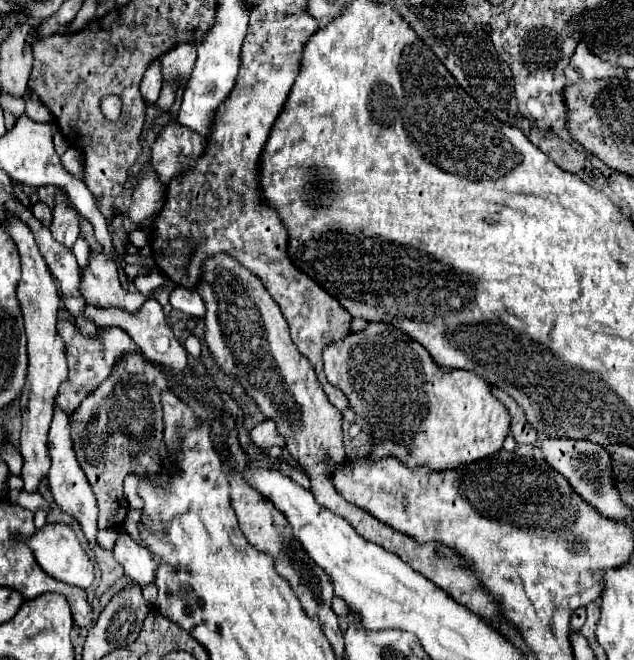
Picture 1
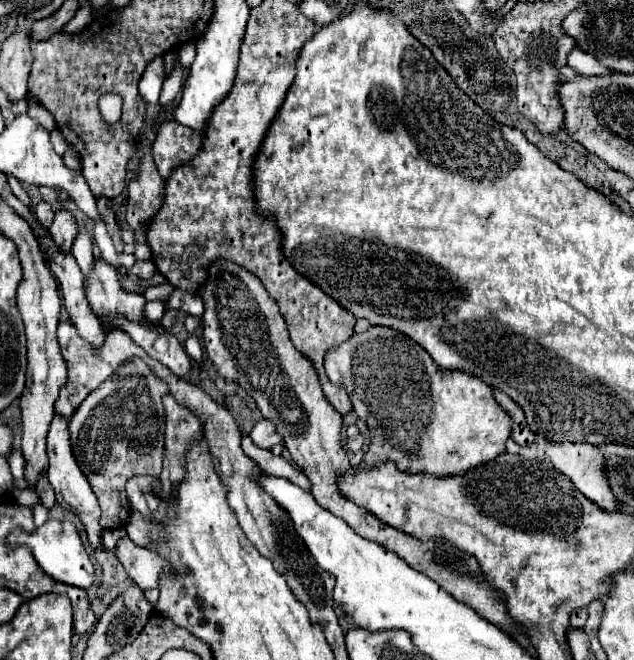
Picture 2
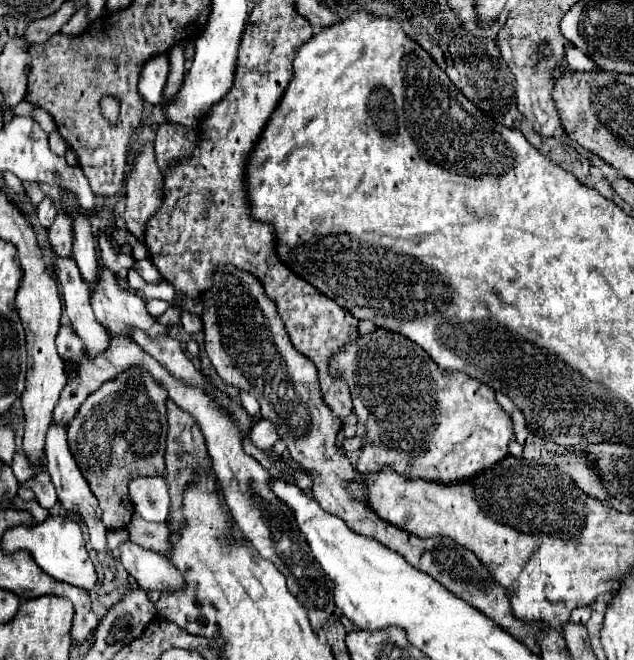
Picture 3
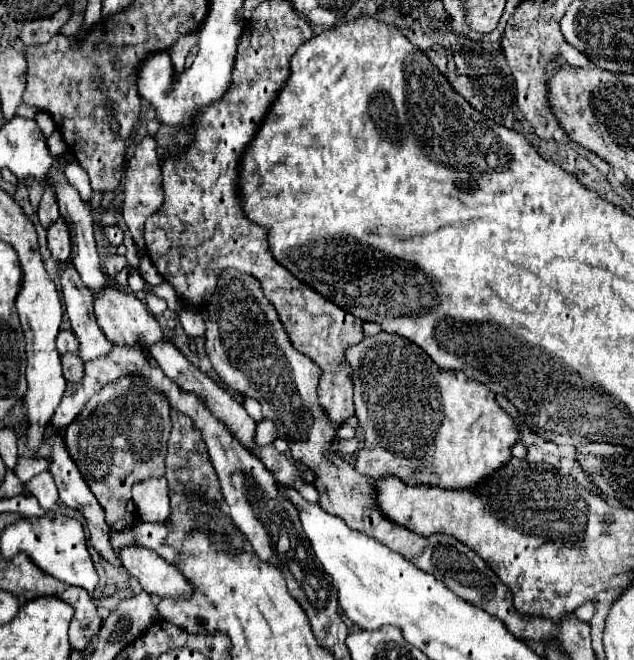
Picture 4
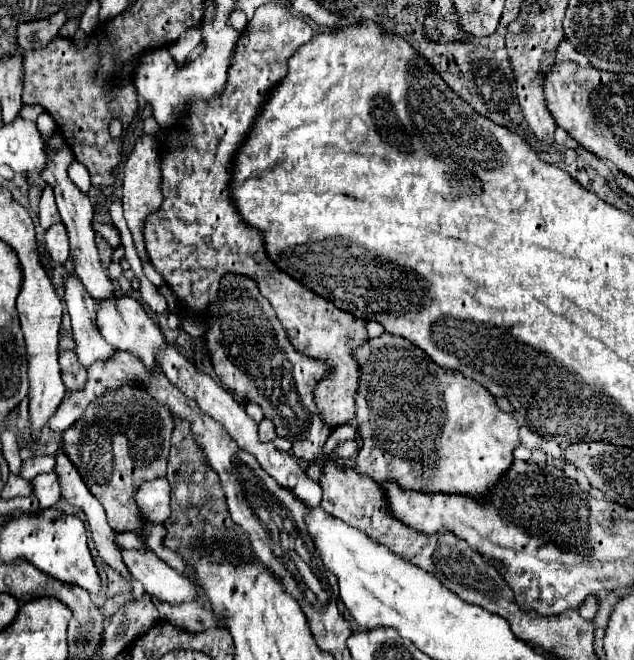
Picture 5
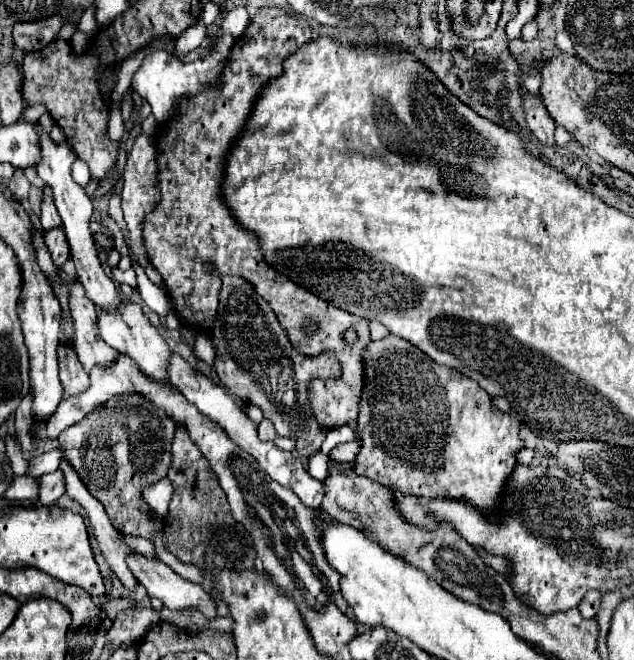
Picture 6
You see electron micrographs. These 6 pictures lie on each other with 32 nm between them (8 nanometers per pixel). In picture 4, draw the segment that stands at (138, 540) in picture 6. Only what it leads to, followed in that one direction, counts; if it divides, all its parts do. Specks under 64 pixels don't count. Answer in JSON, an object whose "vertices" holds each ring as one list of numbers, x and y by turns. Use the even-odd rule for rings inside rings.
{"vertices":[[129,528,121,530,120,532,111,530,110,543,112,544,114,550,116,550,116,553,119,553,122,547,136,545,133,534,131,533,132,531]]}

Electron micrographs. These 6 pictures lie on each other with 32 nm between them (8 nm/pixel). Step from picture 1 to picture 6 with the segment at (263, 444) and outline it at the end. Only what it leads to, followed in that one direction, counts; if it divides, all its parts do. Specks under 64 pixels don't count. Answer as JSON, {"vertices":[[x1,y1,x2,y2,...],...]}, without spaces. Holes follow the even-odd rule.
{"vertices":[[262,420,262,422,258,424,258,436,260,436,262,440,274,440,278,434,276,434,276,430,274,430,274,426,272,426,270,420]]}

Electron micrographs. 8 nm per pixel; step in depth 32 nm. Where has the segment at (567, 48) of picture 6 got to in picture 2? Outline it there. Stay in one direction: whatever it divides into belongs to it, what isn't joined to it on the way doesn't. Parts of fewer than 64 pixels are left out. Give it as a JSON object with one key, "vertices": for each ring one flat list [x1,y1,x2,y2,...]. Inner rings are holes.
{"vertices":[[574,48,568,55,567,65,578,74,585,76,600,76,611,72,610,69,602,66,594,56,577,48]]}

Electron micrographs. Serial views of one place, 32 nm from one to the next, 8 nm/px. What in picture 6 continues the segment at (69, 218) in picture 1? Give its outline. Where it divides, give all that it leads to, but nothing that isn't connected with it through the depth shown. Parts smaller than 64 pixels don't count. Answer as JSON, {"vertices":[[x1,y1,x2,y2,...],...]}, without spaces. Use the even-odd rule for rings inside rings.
{"vertices":[[52,228,44,234,44,240,46,240,46,246,52,254,52,260,56,266,62,266,70,254,68,250,68,242,66,242,66,236,64,236,64,230,62,228]]}

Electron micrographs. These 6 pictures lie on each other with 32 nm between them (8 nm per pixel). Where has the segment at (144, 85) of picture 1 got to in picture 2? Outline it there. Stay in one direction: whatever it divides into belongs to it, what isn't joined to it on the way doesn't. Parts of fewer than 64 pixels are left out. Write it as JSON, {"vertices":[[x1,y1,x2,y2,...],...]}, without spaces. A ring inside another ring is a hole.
{"vertices":[[157,56,147,65,139,81,140,96,144,96,144,100,150,104,158,104,158,96,160,96,164,80,166,80,166,72,163,56]]}

